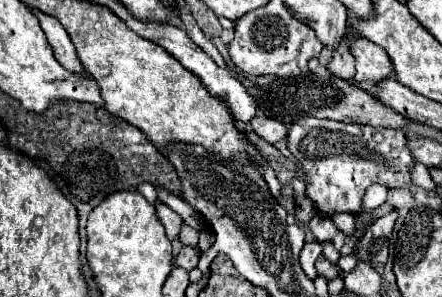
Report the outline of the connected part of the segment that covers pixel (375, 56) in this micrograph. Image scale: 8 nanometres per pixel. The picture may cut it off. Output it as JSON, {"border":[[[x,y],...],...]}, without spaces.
{"border":[[[359,38],[349,44],[349,50],[355,58],[357,82],[377,84],[379,80],[391,76],[391,60],[387,60],[387,52],[383,52],[383,48],[379,48],[377,44],[371,44],[369,40]]]}

